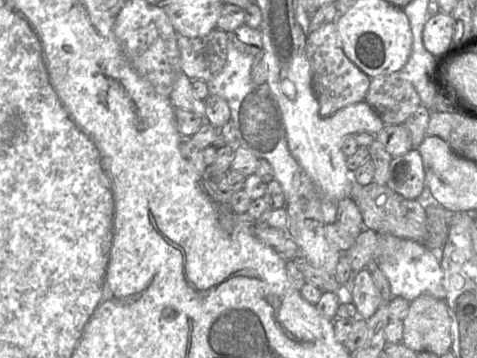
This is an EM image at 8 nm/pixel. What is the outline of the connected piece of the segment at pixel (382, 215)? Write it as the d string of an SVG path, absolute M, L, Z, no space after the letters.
M354 182L350 198L359 208L366 229L371 229L377 234L390 234L396 237L414 240L422 244L425 244L427 241L425 201L406 199L389 187L381 186L376 182L368 185L361 185Z

